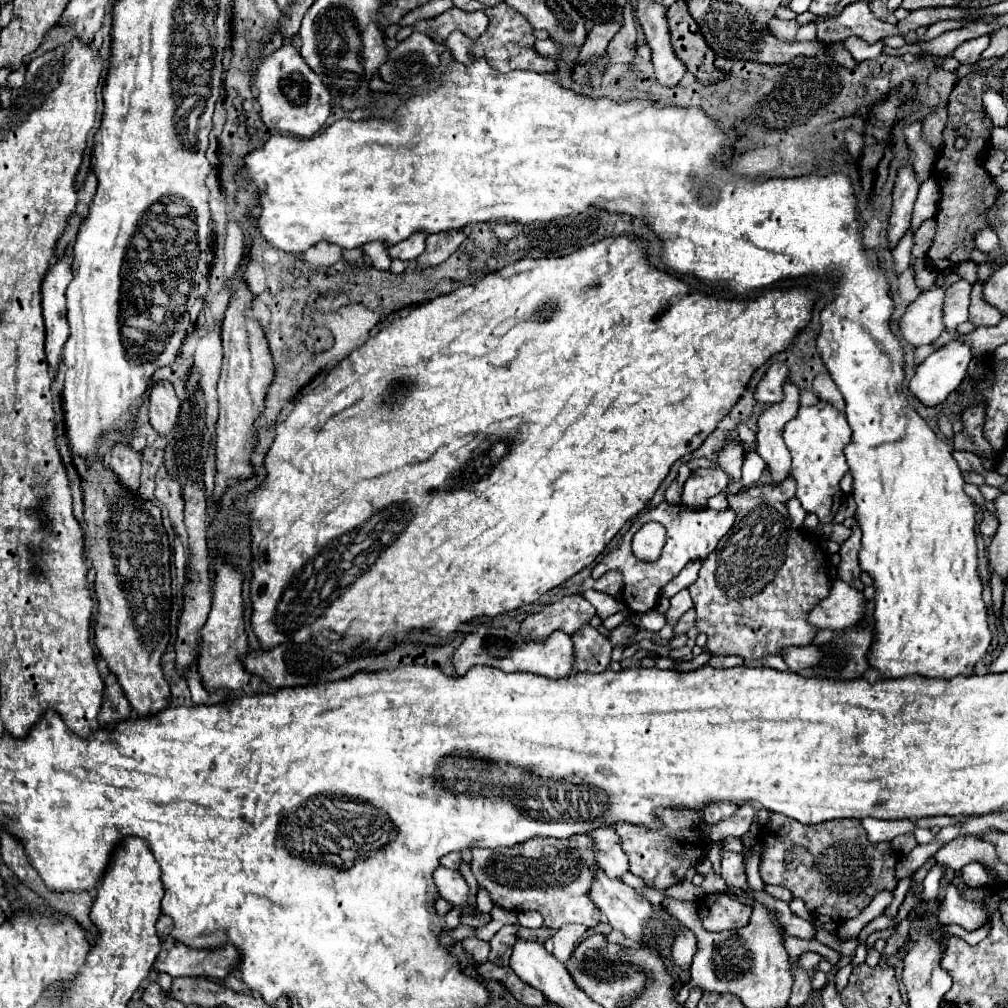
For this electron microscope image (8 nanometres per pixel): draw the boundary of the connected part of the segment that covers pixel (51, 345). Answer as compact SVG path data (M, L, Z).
M72 256L60 258L44 276L42 282L42 310L46 322L46 358L48 366L58 374L60 354L64 342L70 336L68 320L66 320L66 286L72 280L70 272Z

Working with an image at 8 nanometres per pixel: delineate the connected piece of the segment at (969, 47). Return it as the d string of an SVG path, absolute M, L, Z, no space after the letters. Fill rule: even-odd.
M978 36L978 38L966 40L966 42L962 42L962 44L952 52L952 56L954 56L960 64L972 64L974 60L978 62L978 58L982 56L982 52L988 48L988 42L990 42L988 36Z

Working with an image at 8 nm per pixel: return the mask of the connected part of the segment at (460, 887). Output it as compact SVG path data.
M440 866L434 872L434 880L436 880L440 896L444 900L448 900L454 908L460 908L460 916L476 916L478 914L476 902L474 904L468 902L470 886L458 870L448 870L448 868Z

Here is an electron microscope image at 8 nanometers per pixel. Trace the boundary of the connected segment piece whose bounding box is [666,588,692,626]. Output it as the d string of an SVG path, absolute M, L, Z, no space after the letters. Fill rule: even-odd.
M684 588L682 592L678 592L674 598L670 598L670 610L666 612L666 618L668 618L668 624L670 626L674 626L676 624L676 620L686 612L686 610L690 610L692 608L692 598L690 598L690 592Z

